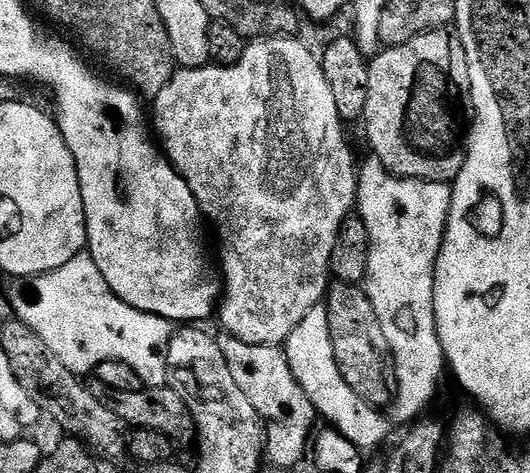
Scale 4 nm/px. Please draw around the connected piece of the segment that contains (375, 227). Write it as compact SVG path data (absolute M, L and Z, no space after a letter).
M368 158L367 161L362 161L361 167L358 169L357 172L357 179L359 181L359 191L357 193L357 215L365 222L365 230L369 230L369 242L371 245L369 246L369 266L367 267L367 278L365 281L365 291L373 302L373 310L377 314L377 318L381 322L381 330L385 330L385 338L387 339L387 351L389 353L390 359L393 361L393 380L399 383L399 392L397 388L397 395L394 397L393 400L393 409L395 408L395 412L397 415L400 416L401 419L407 420L406 422L415 422L420 419L424 415L423 412L426 410L427 407L431 404L431 399L435 396L435 390L437 388L437 384L439 379L442 378L443 372L445 376L445 361L443 358L443 347L441 346L441 342L439 341L439 335L437 334L437 322L435 321L435 263L437 262L437 258L439 257L439 251L441 250L441 246L443 245L443 235L445 234L445 230L447 229L447 215L449 214L449 210L451 209L451 184L438 184L437 182L429 182L428 180L403 180L399 176L392 176L390 172L384 168L383 163L374 158Z

